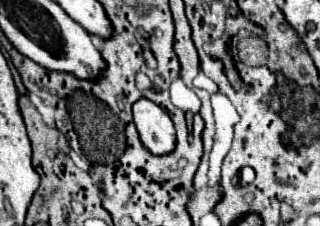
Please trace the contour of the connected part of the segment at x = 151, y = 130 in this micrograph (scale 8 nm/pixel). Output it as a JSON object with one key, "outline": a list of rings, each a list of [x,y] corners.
{"outline":[[[147,98],[133,104],[133,120],[143,146],[153,154],[169,154],[175,148],[175,128],[165,110]]]}

